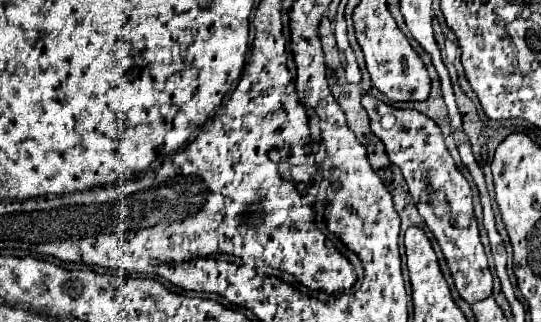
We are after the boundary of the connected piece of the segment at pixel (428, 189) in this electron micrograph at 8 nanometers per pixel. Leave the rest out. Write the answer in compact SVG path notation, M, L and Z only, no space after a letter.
M363 94L361 104L371 118L371 130L383 140L389 160L401 168L409 192L413 200L417 200L415 204L421 218L437 238L457 292L465 302L481 302L489 298L493 288L493 276L487 266L487 256L479 238L477 218L473 214L471 186L451 160L439 126L429 116L417 110L393 108L371 94Z

